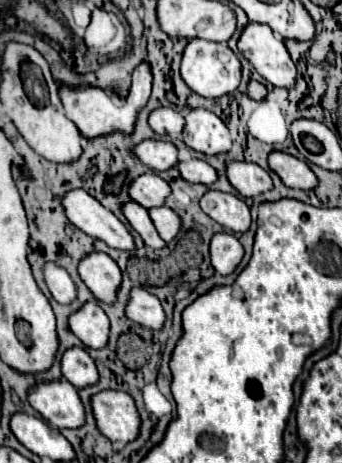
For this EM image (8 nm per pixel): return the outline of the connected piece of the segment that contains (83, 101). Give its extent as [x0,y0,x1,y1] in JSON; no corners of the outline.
[59,63,153,139]

